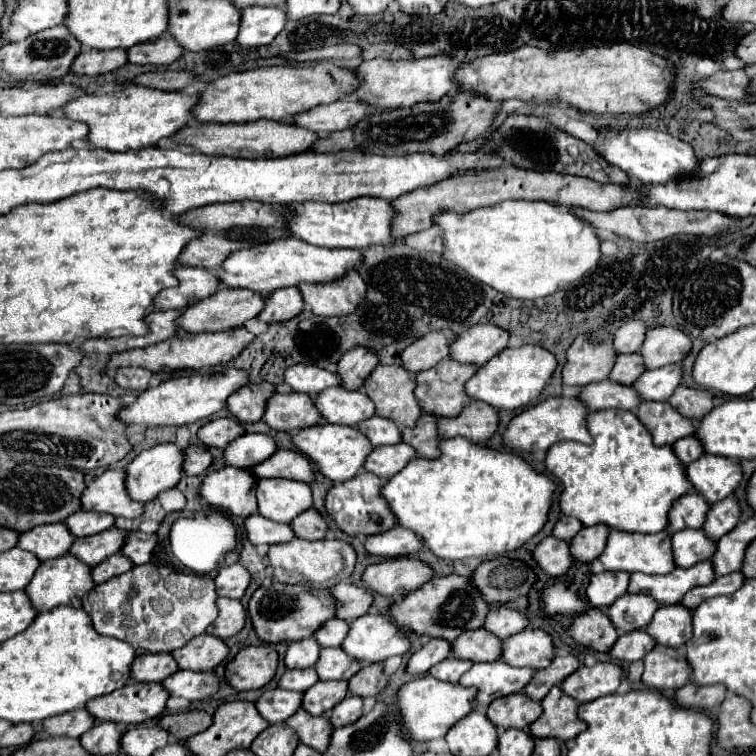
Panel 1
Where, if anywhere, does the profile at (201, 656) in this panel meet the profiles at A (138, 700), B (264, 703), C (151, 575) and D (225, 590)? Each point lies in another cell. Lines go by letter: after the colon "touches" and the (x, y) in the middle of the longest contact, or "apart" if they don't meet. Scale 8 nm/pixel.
A: apart
B: apart
C: touches (187, 642)
D: apart

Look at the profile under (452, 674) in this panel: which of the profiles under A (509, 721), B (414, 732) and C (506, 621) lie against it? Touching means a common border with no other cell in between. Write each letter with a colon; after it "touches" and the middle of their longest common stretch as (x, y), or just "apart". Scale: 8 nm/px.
A: apart
B: touches (441, 680)
C: apart

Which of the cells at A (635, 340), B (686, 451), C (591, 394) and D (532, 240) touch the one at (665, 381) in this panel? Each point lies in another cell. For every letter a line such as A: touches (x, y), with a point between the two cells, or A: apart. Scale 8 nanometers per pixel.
A: apart
B: apart
C: touches (636, 393)
D: apart

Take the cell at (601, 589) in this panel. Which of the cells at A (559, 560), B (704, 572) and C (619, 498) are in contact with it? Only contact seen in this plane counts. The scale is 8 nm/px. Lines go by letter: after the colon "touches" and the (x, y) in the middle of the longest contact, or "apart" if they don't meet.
A: apart
B: touches (628, 582)
C: apart

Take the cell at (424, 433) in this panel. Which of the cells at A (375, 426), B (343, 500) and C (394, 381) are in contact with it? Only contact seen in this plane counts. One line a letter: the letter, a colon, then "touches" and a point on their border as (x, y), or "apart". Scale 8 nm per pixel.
A: touches (400, 434)
B: apart
C: touches (415, 423)

